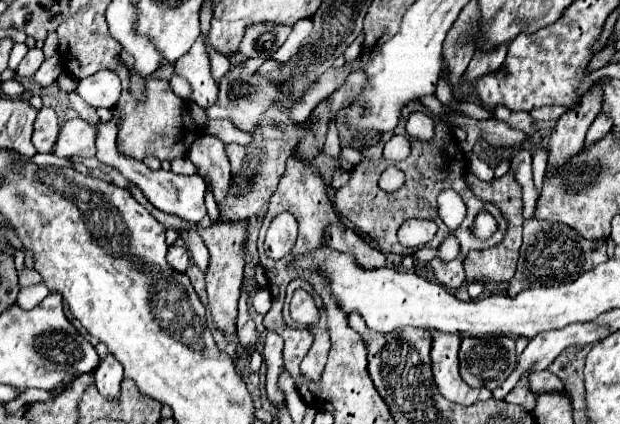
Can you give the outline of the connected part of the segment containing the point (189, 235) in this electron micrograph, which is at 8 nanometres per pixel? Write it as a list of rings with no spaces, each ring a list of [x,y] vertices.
[[[185,230],[181,232],[181,238],[185,240],[187,248],[189,248],[189,254],[195,262],[195,266],[201,270],[201,272],[207,272],[207,266],[209,266],[209,250],[205,248],[201,236],[195,232],[195,230]]]

